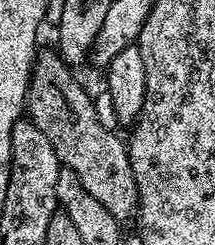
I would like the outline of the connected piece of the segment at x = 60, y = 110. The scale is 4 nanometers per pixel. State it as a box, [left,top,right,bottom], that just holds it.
[27,51,140,222]

